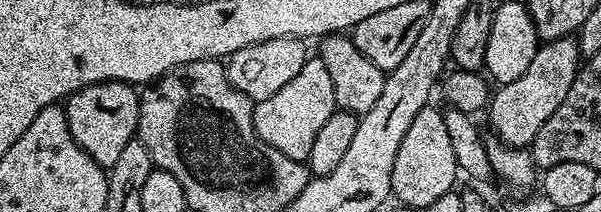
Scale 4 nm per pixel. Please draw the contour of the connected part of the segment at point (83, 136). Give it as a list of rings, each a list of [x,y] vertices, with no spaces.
[[[103,81],[87,85],[64,100],[63,106],[71,137],[75,137],[78,145],[103,168],[113,167],[127,141],[137,134],[141,97],[138,88],[132,83]]]

